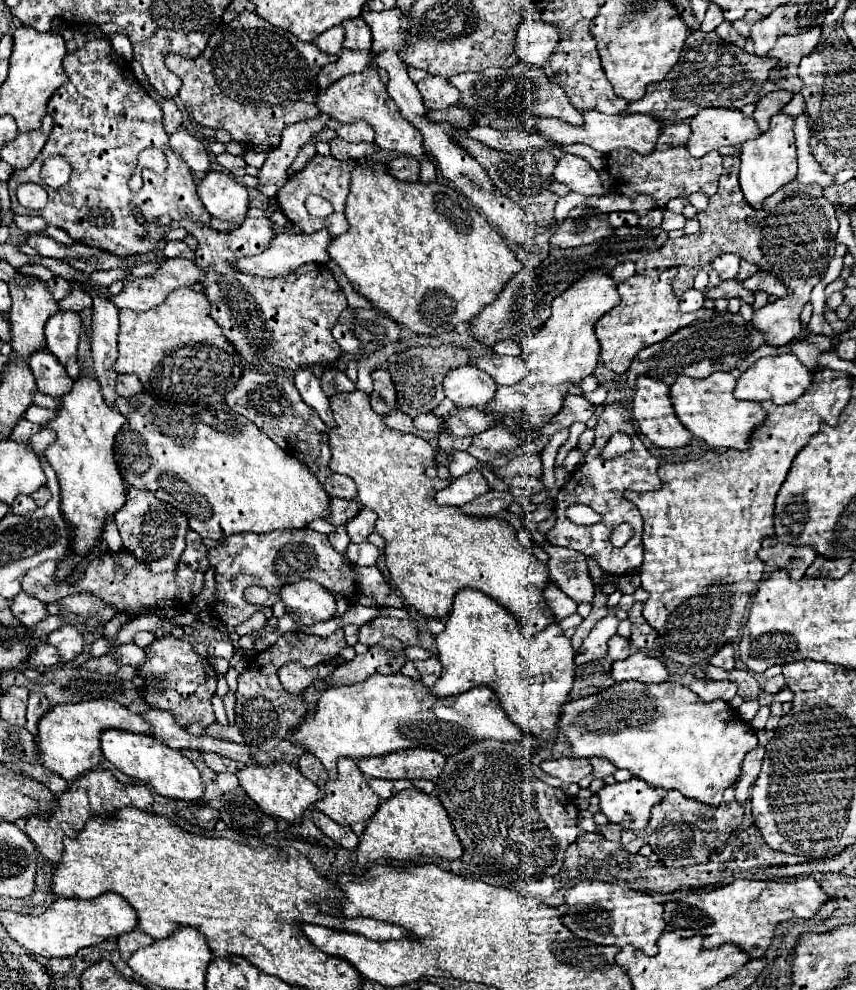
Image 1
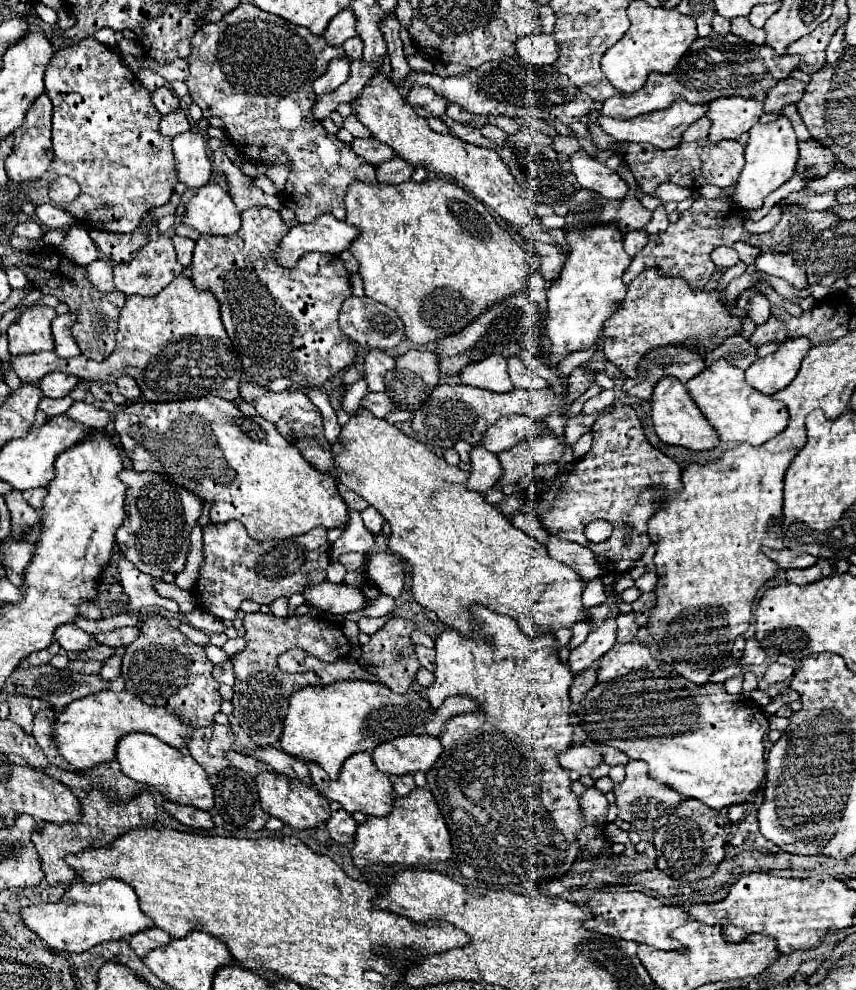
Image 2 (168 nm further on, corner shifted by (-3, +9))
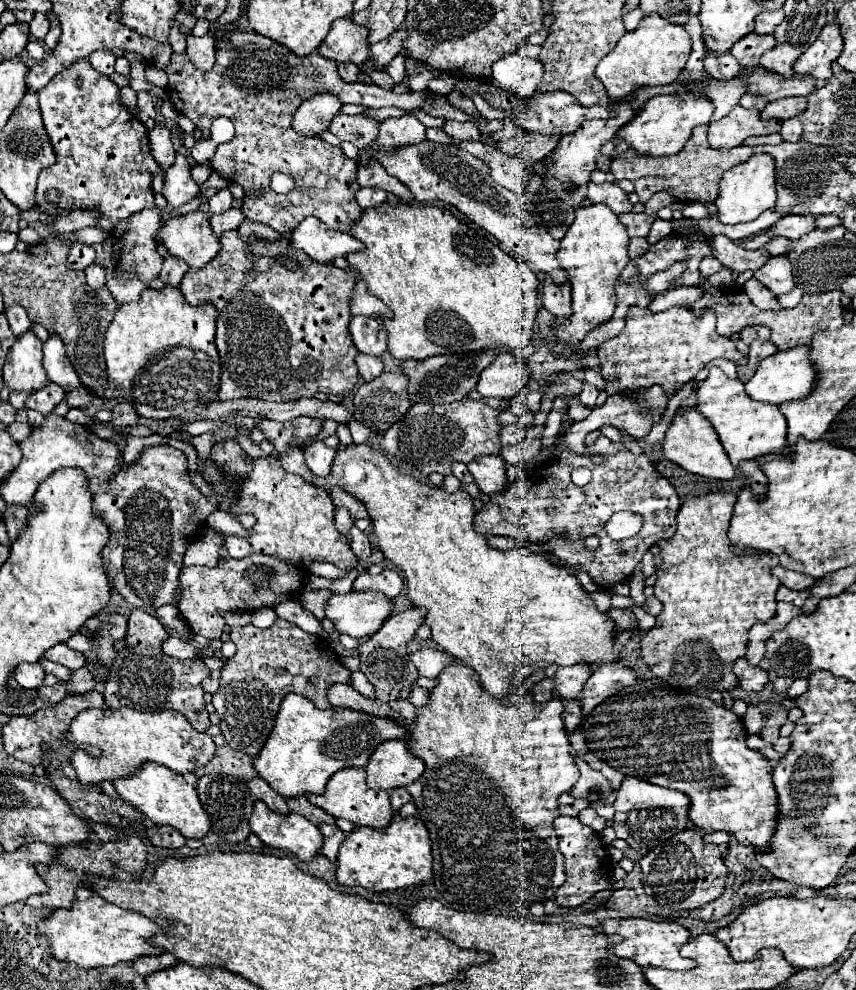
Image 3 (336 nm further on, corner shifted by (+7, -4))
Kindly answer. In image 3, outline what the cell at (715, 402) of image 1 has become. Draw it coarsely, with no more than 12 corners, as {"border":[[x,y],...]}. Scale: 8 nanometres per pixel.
{"border":[[720,368],[698,384],[732,466],[784,454],[786,418]]}

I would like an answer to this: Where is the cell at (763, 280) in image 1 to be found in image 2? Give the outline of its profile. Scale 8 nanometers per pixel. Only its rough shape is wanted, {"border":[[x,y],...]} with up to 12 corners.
{"border":[[764,251],[758,271],[808,287],[806,271],[788,253]]}

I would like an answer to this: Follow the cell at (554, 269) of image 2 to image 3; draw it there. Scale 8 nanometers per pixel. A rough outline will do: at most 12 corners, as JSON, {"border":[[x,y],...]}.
{"border":[[542,282],[542,306],[554,316],[572,314],[570,284]]}

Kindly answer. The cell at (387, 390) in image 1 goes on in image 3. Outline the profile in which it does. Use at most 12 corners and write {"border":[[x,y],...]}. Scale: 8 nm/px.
{"border":[[356,356],[364,382],[372,382],[384,372],[380,358]]}

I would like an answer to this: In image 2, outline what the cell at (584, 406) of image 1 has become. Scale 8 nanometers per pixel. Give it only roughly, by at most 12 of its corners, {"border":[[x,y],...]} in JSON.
{"border":[[438,385],[412,411],[430,449],[480,445],[502,415],[546,419],[564,407],[552,389],[490,393]]}

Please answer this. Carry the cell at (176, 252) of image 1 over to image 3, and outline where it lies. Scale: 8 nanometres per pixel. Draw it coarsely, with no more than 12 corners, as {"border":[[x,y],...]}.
{"border":[[166,256],[160,280],[178,286],[188,264]]}

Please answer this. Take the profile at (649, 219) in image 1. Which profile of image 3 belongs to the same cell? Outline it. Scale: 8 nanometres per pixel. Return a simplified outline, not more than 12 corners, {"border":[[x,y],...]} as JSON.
{"border":[[656,218],[650,234],[648,244],[656,244],[660,238],[672,232],[670,222]]}

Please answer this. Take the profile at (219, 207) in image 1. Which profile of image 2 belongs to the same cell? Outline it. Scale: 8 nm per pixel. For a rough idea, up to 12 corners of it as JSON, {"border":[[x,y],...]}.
{"border":[[208,183],[184,203],[182,223],[200,235],[234,235],[240,213]]}

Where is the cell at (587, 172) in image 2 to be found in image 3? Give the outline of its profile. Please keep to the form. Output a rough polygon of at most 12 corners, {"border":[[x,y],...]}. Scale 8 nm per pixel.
{"border":[[588,182],[586,198],[614,214],[632,210],[618,184]]}

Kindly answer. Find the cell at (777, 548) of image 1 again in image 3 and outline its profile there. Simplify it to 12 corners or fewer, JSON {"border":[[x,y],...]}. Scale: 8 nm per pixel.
{"border":[[772,568],[786,588],[806,590],[816,582],[812,576],[786,570]]}

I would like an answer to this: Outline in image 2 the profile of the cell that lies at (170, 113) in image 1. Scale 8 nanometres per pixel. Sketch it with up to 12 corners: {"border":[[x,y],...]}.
{"border":[[182,109],[162,115],[162,137],[174,139],[190,129]]}

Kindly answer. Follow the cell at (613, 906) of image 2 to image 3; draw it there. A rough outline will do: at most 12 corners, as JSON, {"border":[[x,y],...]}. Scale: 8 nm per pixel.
{"border":[[648,918],[604,920],[610,946],[638,966],[690,970],[678,954],[690,932]]}

